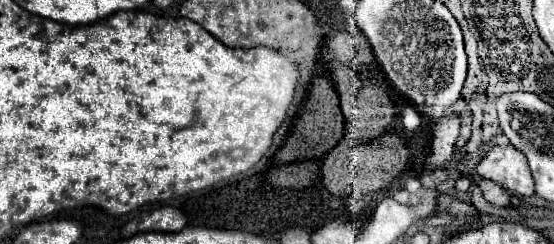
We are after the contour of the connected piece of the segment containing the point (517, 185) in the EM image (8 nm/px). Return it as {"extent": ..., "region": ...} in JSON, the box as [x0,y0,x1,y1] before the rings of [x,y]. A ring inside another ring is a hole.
{"extent":[476,146,534,196],"region":[[[492,146],[492,150],[478,164],[476,174],[500,184],[502,188],[530,196],[534,194],[534,180],[524,154],[518,154],[514,146]]]}

